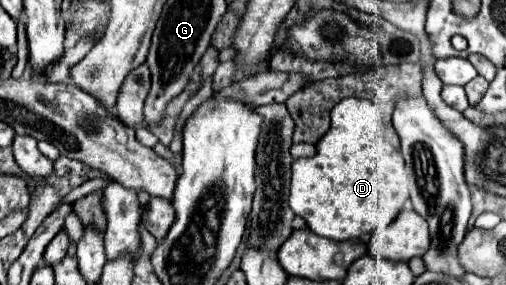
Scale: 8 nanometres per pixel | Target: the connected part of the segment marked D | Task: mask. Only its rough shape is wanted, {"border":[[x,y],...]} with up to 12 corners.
{"border":[[345,98],[289,206],[337,242],[411,208],[381,110]]}

